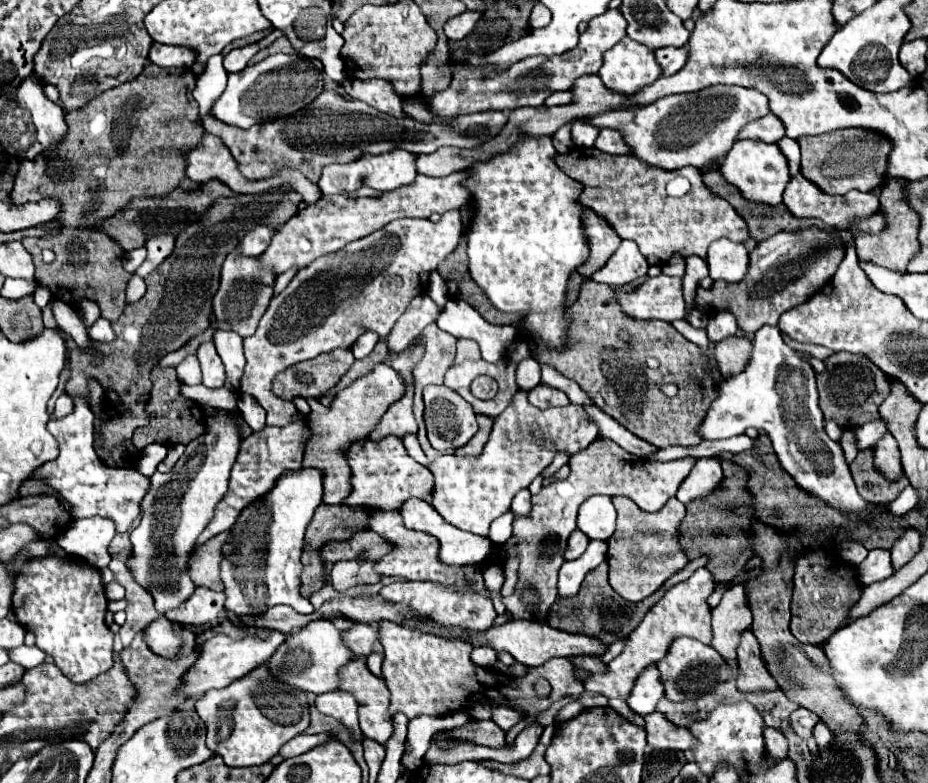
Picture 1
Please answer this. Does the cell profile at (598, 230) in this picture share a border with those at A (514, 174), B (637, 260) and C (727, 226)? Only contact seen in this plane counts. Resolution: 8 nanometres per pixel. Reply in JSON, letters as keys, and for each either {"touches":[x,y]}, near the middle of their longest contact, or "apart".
{"A":{"touches":[587,238]},"B":{"touches":[607,259]},"C":{"touches":[606,221]}}

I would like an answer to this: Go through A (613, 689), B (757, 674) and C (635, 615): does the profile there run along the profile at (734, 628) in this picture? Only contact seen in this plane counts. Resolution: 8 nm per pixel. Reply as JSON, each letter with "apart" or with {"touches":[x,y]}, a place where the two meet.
{"A":{"touches":[711,626]},"B":{"touches":[739,641]},"C":"apart"}

